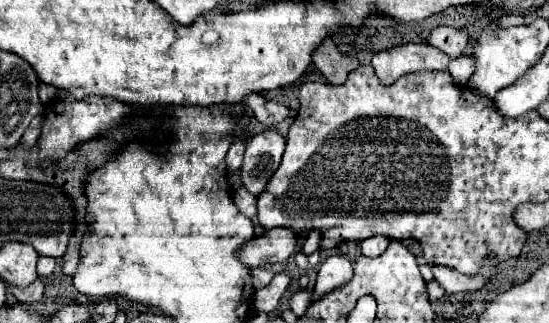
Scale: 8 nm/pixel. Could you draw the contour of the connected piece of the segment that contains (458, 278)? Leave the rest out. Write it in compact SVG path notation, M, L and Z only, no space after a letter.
M486 262L482 266L482 270L476 276L464 276L454 268L448 266L434 266L434 278L436 282L446 290L446 292L458 292L458 290L478 290L484 286L486 278L496 272L496 264L494 262Z

